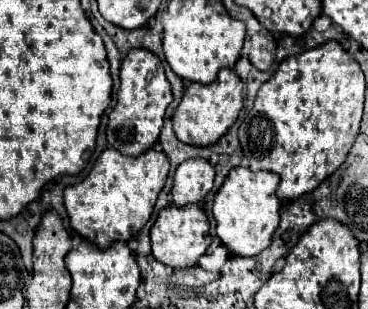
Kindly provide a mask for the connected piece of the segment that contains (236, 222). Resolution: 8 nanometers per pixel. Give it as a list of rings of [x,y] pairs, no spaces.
[[[248,167],[232,169],[224,179],[224,185],[214,197],[212,213],[216,219],[216,233],[232,255],[252,257],[270,245],[272,233],[280,221],[280,201],[274,195],[278,181],[280,177],[272,171],[250,171]]]

